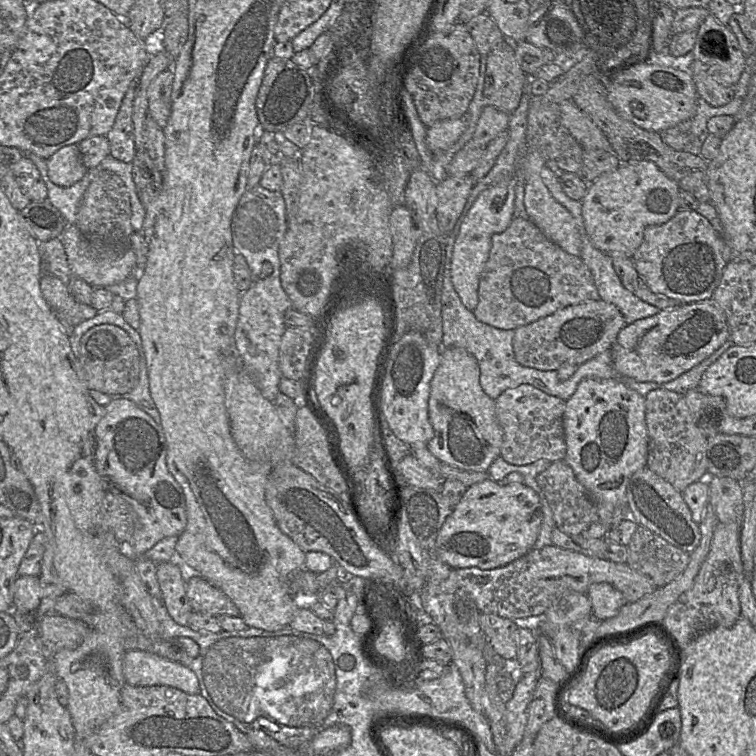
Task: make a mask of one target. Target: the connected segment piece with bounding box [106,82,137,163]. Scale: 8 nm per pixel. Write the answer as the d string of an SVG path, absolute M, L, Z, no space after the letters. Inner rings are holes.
M135 82L125 93L118 110L112 129L106 134L110 146L110 155L115 159L131 163L136 154L134 125L133 125L133 102L135 98Z

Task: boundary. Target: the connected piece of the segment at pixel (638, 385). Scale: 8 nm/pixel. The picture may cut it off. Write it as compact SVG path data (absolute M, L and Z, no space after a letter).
M459 218L452 232L446 237L445 270L441 294L441 317L443 323L442 347L461 347L476 358L480 370L480 385L483 391L493 400L496 400L506 389L516 388L521 384L529 384L545 392L546 394L556 396L564 401L567 401L575 393L579 383L588 378L617 379L644 397L650 391L659 388L667 389L684 395L684 393L688 390L698 388L703 373L734 345L731 340L728 340L707 359L703 360L701 363L694 366L689 371L681 374L674 380L662 384L655 382L638 382L632 378L619 374L613 367L611 348L579 365L575 373L565 381L560 381L558 379L557 371L542 371L535 368L522 366L515 359L513 350L514 330L498 329L494 326L479 321L474 316L473 311L468 310L463 305L459 295L453 287L450 272L451 257L454 242L459 233L459 229L463 220L464 218Z

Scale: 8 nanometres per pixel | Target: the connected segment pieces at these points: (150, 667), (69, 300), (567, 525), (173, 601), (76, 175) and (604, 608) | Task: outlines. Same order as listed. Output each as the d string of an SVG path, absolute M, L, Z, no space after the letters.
M127 651L123 675L126 683L133 686L164 685L188 694L200 694L198 678L189 667L148 651Z
M45 273L40 279L42 296L60 319L65 319L73 326L94 317L98 311L92 305L79 303L70 294L67 286L52 274Z
M565 461L552 462L548 468L538 474L536 481L552 510L555 526L561 532L568 535L578 535L591 524L599 521L595 503Z
M178 561L157 565L157 579L164 603L171 618L181 626L188 626L193 612L186 593L186 572Z
M78 144L64 146L47 159L50 180L57 186L70 187L81 180L88 169L84 166Z
M608 583L591 584L586 594L592 605L592 615L599 621L616 616L628 603L623 594Z

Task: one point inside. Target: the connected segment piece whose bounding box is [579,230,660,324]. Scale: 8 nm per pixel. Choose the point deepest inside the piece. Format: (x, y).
(610, 289)

